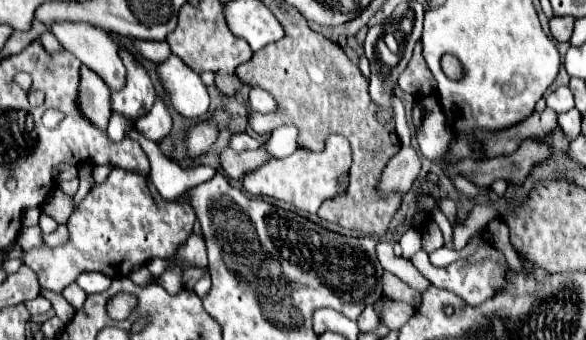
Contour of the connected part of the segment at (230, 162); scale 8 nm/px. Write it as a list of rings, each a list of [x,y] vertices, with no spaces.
[[[263,145],[257,151],[243,151],[243,153],[225,149],[225,151],[221,151],[219,157],[221,157],[221,167],[223,167],[225,175],[231,179],[237,179],[237,181],[243,179],[245,171],[257,169],[261,163],[269,161],[269,155],[265,153]]]

